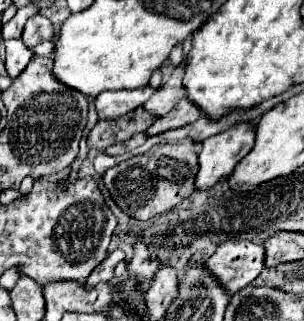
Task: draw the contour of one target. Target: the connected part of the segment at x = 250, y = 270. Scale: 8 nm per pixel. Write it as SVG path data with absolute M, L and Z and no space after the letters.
M252 241L222 243L216 253L204 263L228 295L250 285L264 269L264 247Z

